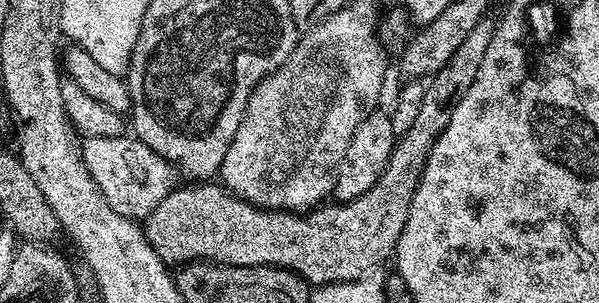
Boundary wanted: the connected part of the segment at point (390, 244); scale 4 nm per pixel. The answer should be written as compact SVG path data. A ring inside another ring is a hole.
M492 17L482 18L475 28L471 28L467 40L459 44L455 56L439 68L425 82L423 104L419 108L411 128L403 132L393 143L393 151L379 176L379 180L363 196L350 202L334 201L333 206L322 204L308 212L290 212L288 210L259 210L249 202L243 202L236 194L225 189L224 185L189 184L178 185L168 194L144 219L143 231L149 239L151 248L166 264L188 264L190 262L215 262L223 266L281 266L298 274L309 283L310 287L333 285L336 282L357 281L365 275L372 275L380 262L394 257L397 241L403 232L403 224L407 224L407 212L411 212L411 196L415 196L415 188L423 174L427 156L435 144L435 140L447 128L447 120L451 120L451 112L463 96L467 96L467 88L471 88L471 80L475 80L475 72L479 72L479 63L483 61L483 52L487 52L487 44L493 35L495 25Z

